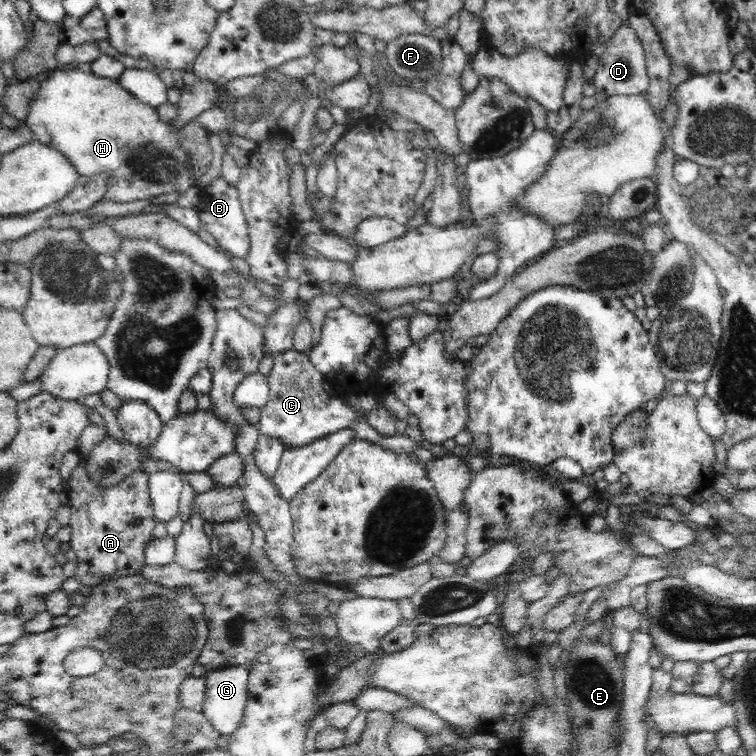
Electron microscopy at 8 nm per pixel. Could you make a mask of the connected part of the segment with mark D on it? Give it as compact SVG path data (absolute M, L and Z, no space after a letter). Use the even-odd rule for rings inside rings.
M622 23L608 40L605 51L600 55L592 82L598 94L604 94L608 98L612 95L640 94L648 90L650 77L647 73L644 45L630 23Z

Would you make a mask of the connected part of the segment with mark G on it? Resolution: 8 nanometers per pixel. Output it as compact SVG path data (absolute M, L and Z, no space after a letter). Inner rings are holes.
M225 666L206 672L204 716L216 732L230 736L242 722L248 702L249 670L242 666Z

